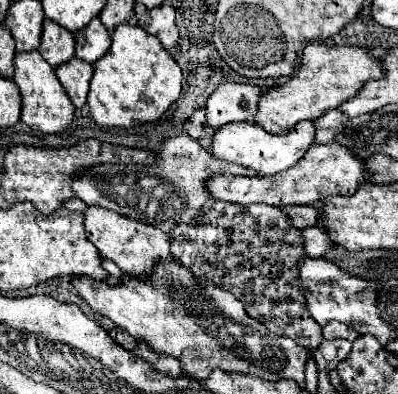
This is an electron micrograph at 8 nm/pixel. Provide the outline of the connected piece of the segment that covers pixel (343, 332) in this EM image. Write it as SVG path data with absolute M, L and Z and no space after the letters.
M330 321L324 329L322 329L322 335L324 335L324 339L346 339L346 341L356 341L358 337L360 337L360 333L358 331L354 331L354 329L350 329L348 325L342 325L342 323L338 323L338 321Z

